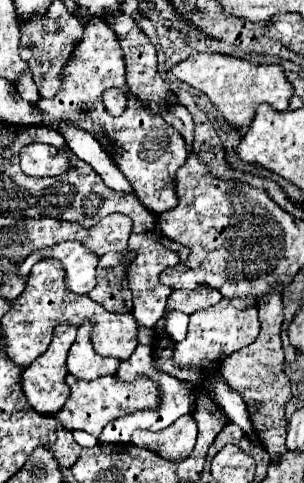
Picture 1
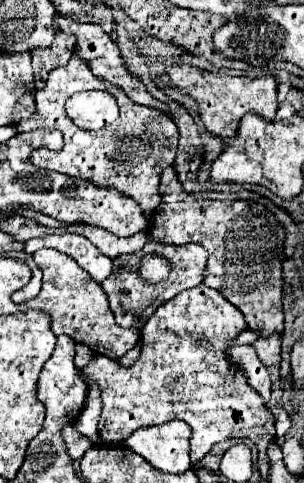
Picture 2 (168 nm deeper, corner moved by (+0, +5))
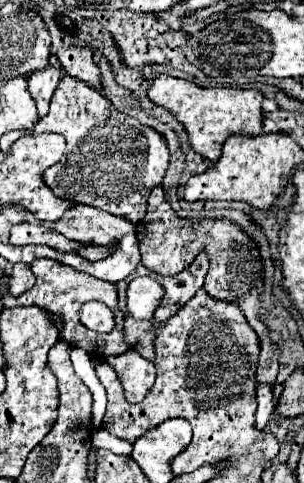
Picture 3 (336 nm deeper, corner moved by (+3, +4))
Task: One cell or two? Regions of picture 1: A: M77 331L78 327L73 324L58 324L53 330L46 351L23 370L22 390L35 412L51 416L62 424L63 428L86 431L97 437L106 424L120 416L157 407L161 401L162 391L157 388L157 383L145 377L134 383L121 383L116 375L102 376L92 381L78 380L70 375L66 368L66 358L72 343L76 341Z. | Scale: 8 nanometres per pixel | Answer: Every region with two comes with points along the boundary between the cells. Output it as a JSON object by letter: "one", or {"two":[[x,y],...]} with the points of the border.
{"A":{"two":[[68,373],[65,376],[68,395],[61,407],[49,415]]}}

